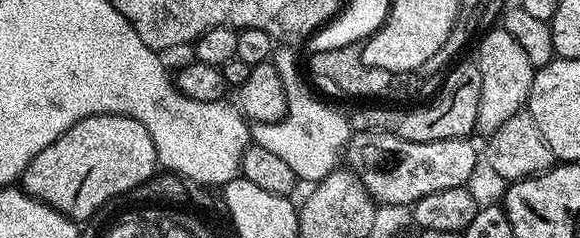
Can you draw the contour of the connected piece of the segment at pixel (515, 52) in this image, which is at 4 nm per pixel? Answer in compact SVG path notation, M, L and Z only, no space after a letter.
M502 28L490 31L481 40L478 65L482 72L482 96L478 99L475 133L487 136L498 132L510 116L521 113L527 107L534 68L514 36Z

